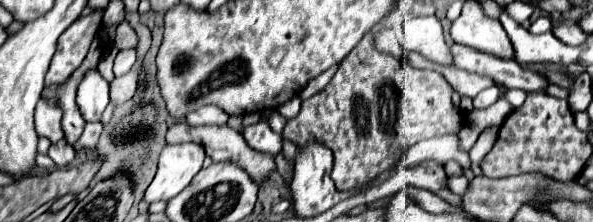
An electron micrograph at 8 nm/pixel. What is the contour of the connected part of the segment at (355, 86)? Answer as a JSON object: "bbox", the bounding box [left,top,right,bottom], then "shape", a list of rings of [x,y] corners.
{"bbox":[283,18,467,190],"shape":[[[387,18],[385,22],[377,24],[339,64],[333,80],[325,86],[325,90],[317,92],[315,96],[303,100],[301,112],[287,122],[283,130],[283,138],[291,140],[297,146],[307,146],[309,142],[325,144],[335,154],[335,168],[333,168],[333,180],[339,190],[351,190],[357,188],[377,174],[389,170],[399,160],[399,154],[405,152],[409,146],[423,138],[433,136],[447,136],[447,134],[459,134],[465,126],[467,118],[461,116],[461,110],[455,108],[451,94],[453,88],[445,80],[443,74],[435,70],[419,70],[413,68],[405,60],[397,60],[391,54],[379,52],[373,44],[377,30],[389,28],[393,24],[393,18]]]}

